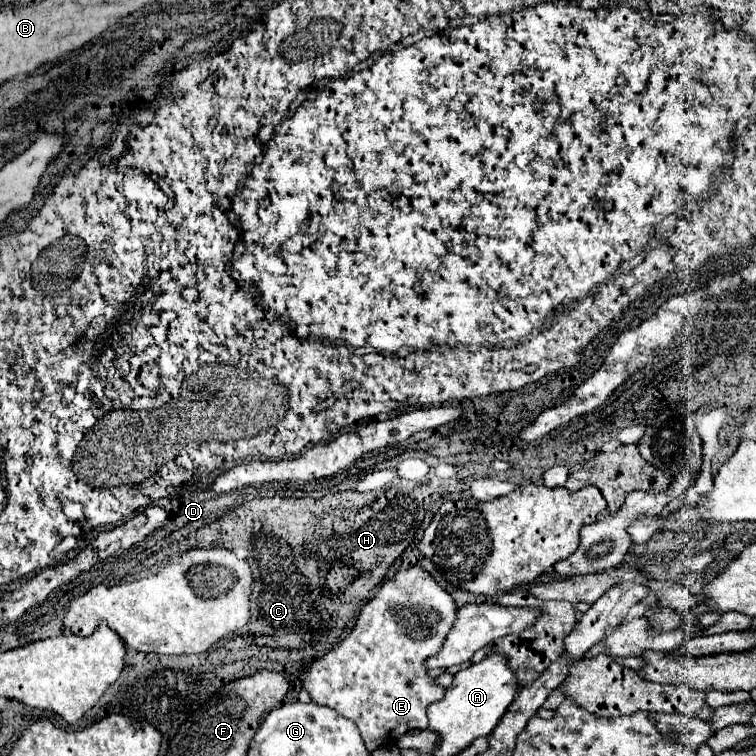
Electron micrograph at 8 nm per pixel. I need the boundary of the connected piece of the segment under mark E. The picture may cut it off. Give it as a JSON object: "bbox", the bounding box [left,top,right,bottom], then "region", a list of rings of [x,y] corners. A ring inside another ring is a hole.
{"bbox":[303,565,455,753],"region":[[[415,565],[399,571],[381,585],[371,601],[363,605],[349,637],[313,661],[307,677],[303,679],[303,689],[309,693],[313,703],[335,709],[339,715],[355,721],[369,753],[379,747],[393,745],[395,739],[411,729],[427,729],[427,707],[445,697],[445,689],[437,685],[431,675],[427,675],[425,657],[435,655],[441,649],[441,643],[451,631],[455,617],[455,599],[423,567]]]}

